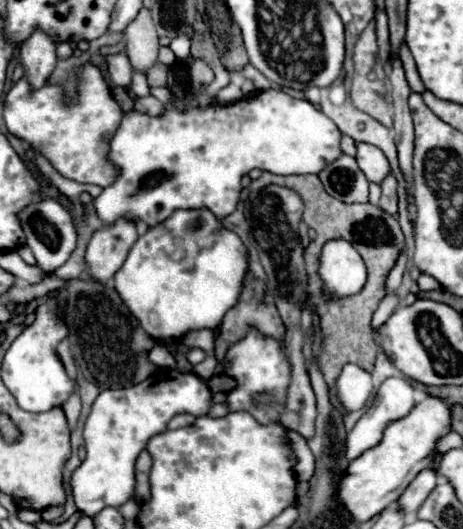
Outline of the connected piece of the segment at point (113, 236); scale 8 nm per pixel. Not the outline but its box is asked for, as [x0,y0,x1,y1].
[86,217,136,283]

